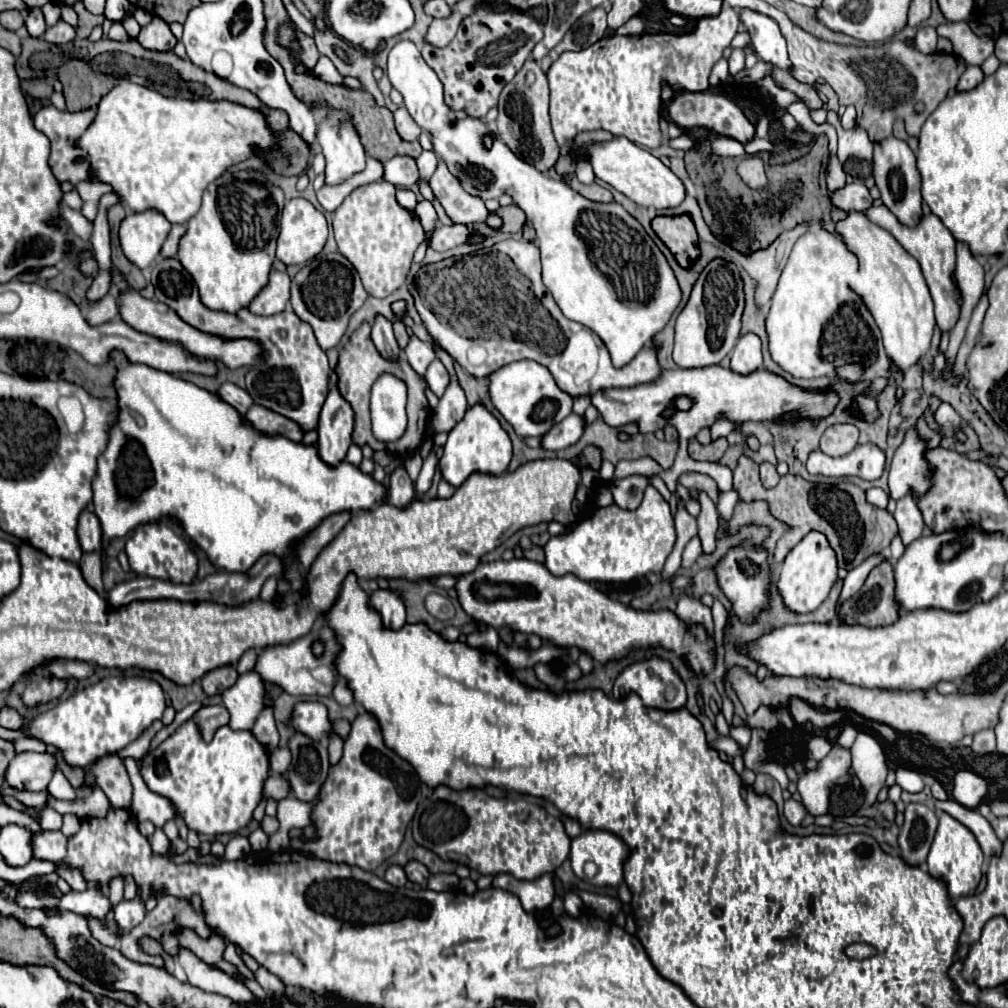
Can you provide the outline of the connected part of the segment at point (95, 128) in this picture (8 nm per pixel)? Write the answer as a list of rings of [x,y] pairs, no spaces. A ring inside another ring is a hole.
[[[122,80],[100,100],[96,110],[96,118],[76,140],[76,146],[86,150],[90,160],[88,180],[110,184],[112,192],[120,198],[120,202],[126,202],[132,212],[152,208],[164,214],[172,224],[184,224],[190,220],[200,208],[204,188],[222,176],[228,166],[250,158],[250,146],[260,150],[276,148],[276,140],[272,140],[272,132],[268,132],[268,124],[264,124],[264,116],[260,116],[260,112],[240,108],[240,104],[228,104],[226,100],[168,100],[150,88]]]

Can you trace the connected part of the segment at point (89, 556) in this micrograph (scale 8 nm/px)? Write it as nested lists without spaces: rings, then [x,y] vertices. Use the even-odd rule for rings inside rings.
[[[84,552],[80,562],[80,572],[86,580],[86,584],[90,588],[94,588],[100,596],[106,596],[104,588],[102,588],[102,560],[100,560],[100,552]]]

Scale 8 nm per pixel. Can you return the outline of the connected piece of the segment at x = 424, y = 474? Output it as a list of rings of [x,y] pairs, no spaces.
[[[432,452],[426,460],[424,460],[424,466],[414,482],[414,488],[416,488],[416,500],[424,500],[426,498],[426,492],[428,488],[432,486],[432,478],[434,478],[434,472],[436,472],[436,464],[438,464],[438,458],[436,454]]]

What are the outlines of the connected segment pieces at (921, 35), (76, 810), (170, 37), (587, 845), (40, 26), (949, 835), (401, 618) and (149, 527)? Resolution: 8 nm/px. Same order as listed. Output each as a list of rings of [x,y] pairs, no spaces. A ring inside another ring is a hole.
[[[930,26],[918,28],[914,42],[916,42],[916,48],[918,48],[922,54],[934,54],[934,52],[936,52],[936,42],[938,42],[936,30],[930,28]]]
[[[96,786],[88,792],[80,792],[78,798],[74,802],[62,802],[56,798],[48,798],[48,806],[52,806],[56,812],[60,814],[76,814],[78,818],[86,818],[86,816],[104,816],[110,810],[110,800],[106,798],[106,794]]]
[[[158,16],[152,18],[150,24],[146,24],[142,30],[140,30],[140,36],[138,36],[138,42],[148,48],[148,50],[156,50],[156,52],[168,52],[176,46],[176,36],[170,32],[168,24],[164,20],[160,20]]]
[[[584,830],[572,840],[570,860],[572,870],[580,880],[586,880],[594,886],[618,886],[624,882],[624,862],[630,856],[630,848],[624,840],[606,830]],[[592,860],[598,864],[598,874],[588,878],[584,874],[584,864]]]
[[[32,8],[26,16],[26,28],[28,28],[28,34],[32,38],[40,38],[46,30],[46,22],[44,22],[44,16],[42,16],[42,10],[40,8]]]
[[[942,814],[938,818],[938,830],[928,854],[928,872],[934,878],[944,880],[948,896],[952,900],[966,896],[970,892],[976,890],[980,878],[982,878],[982,862],[984,862],[984,854],[980,852],[980,846],[976,842],[976,838],[972,836],[972,832],[968,828],[964,828],[964,824],[960,824],[958,820],[952,820],[952,816]]]
[[[376,590],[370,594],[370,608],[382,616],[384,628],[400,630],[406,624],[406,608],[400,596],[392,590]]]
[[[164,520],[136,526],[136,530],[126,540],[126,554],[130,560],[130,568],[136,574],[160,580],[172,580],[176,584],[188,584],[196,578],[198,560],[190,542],[182,538],[182,534],[176,532],[176,528]]]

